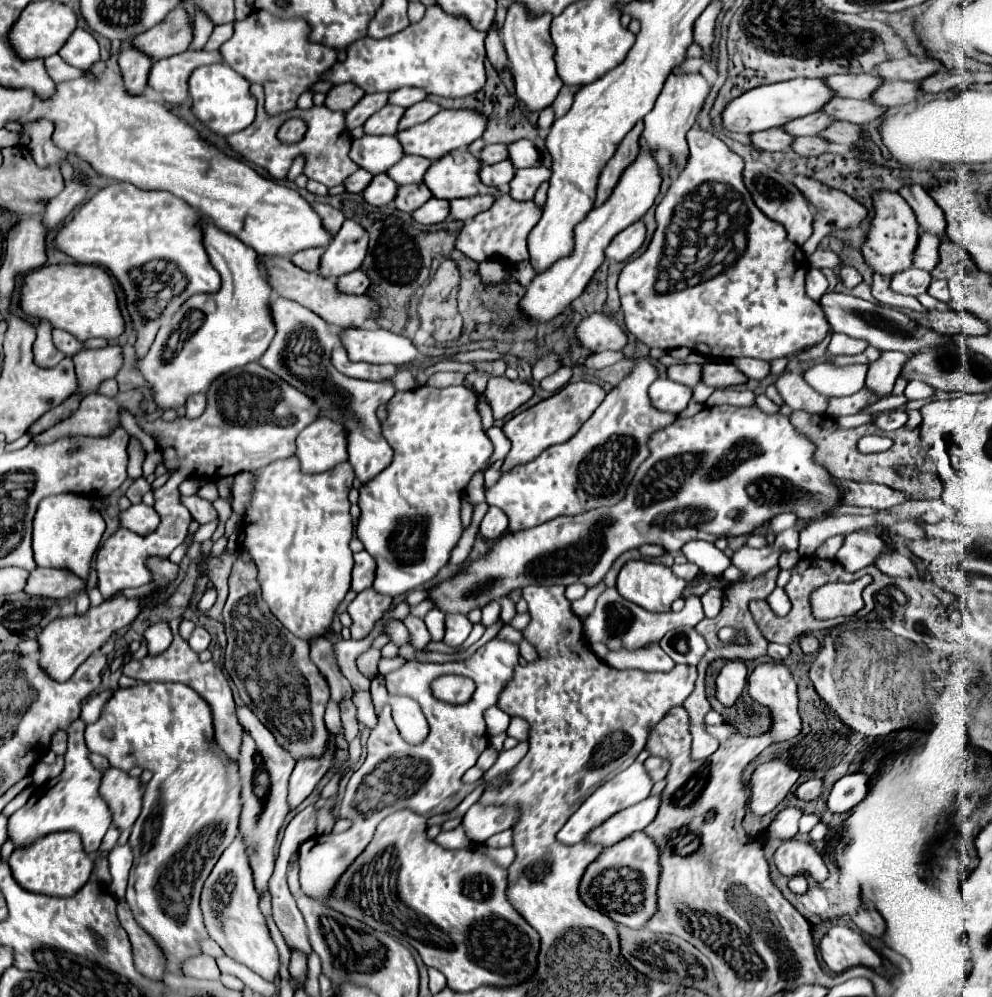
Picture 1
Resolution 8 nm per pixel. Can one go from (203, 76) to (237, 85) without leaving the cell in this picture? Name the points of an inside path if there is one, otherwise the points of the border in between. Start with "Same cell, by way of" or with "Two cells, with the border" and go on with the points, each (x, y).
Same cell, by way of (225, 92)

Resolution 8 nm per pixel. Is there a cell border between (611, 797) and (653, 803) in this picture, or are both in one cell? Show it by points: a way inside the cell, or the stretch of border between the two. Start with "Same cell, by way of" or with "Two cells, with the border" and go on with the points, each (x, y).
Two cells, with the border (587, 840), (590, 831), (602, 825), (606, 819), (628, 807), (636, 805), (636, 803), (641, 803), (651, 794)

